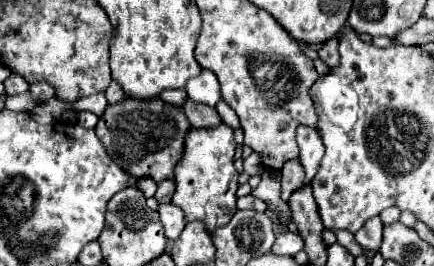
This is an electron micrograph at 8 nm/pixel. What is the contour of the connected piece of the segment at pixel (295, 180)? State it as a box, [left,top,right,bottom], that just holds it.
[280,159,304,201]

